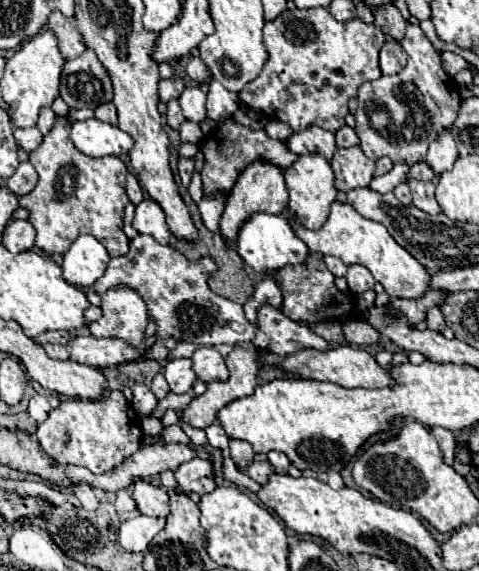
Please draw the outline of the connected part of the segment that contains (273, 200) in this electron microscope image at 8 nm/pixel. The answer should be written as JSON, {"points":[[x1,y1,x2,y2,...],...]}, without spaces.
{"points":[[254,160,250,162,242,174,238,176,236,184,230,190,222,220,220,220,220,234,228,240,234,242,238,226,242,226,242,222,254,214,254,212,268,212,268,214,282,214,282,210,288,206,288,190,286,190,286,182,284,182,284,170,272,162,266,160]]}

